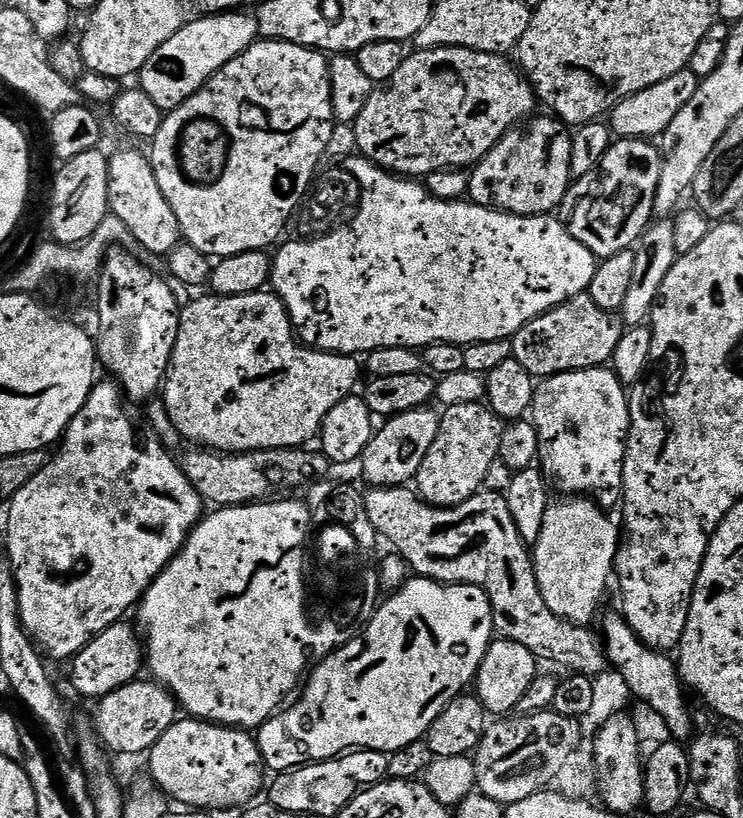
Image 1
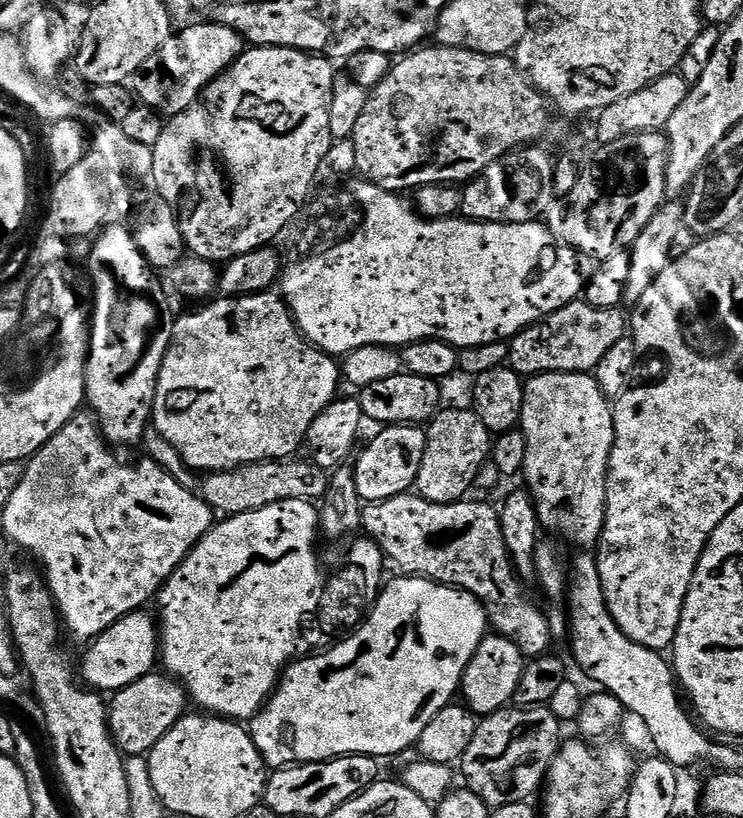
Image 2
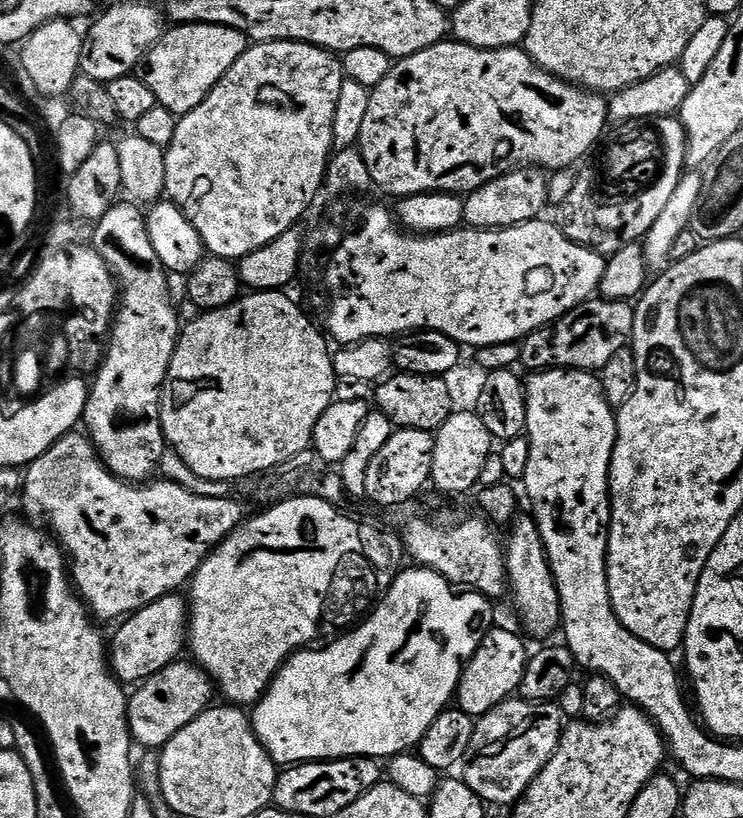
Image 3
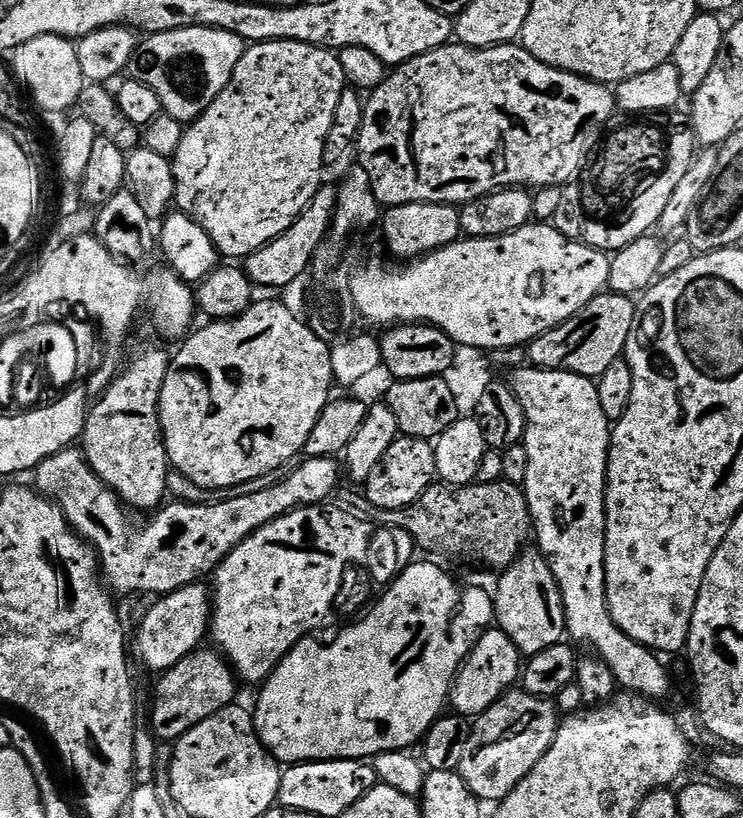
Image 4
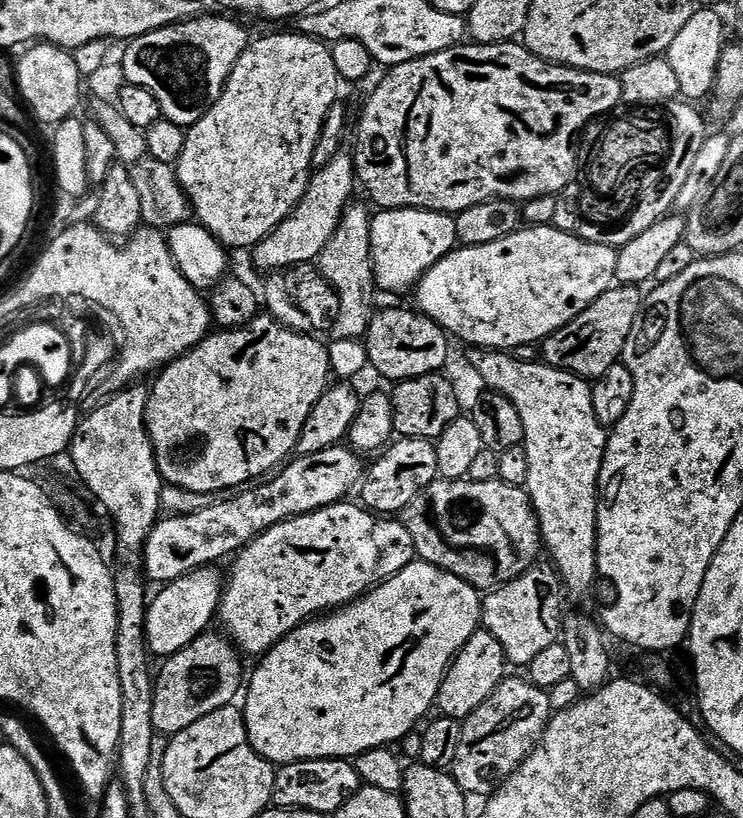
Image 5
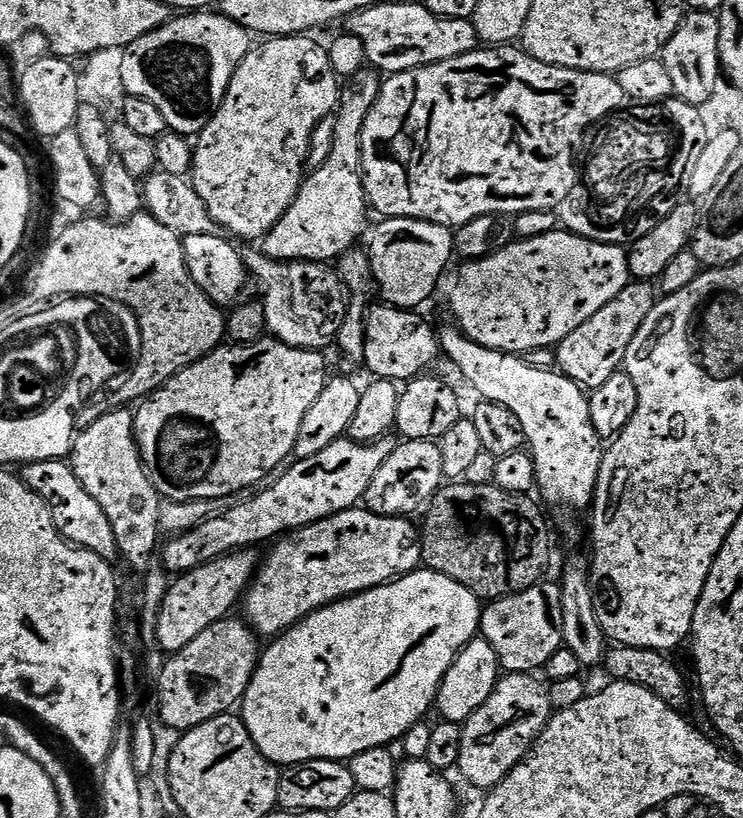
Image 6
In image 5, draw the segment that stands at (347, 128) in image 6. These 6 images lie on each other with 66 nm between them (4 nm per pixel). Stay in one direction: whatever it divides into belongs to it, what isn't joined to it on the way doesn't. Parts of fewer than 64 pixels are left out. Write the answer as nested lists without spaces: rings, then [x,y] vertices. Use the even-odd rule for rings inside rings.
[[[337,155],[308,181],[306,194],[298,202],[296,209],[261,244],[251,249],[253,262],[264,274],[283,273],[297,266],[311,265],[320,257],[322,250],[338,230],[340,220],[344,217],[344,209],[353,203],[352,191],[355,188],[358,188],[358,177],[353,157]]]

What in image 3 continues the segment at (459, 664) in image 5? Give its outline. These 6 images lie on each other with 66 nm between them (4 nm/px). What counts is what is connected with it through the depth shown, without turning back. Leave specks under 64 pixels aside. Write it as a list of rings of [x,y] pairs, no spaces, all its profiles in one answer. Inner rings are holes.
[[[499,626],[489,628],[488,633],[482,638],[478,650],[464,666],[464,673],[460,679],[460,684],[456,688],[455,703],[466,714],[470,714],[473,718],[479,718],[485,716],[490,710],[494,710],[504,700],[515,697],[519,693],[522,674],[528,665],[529,655],[529,649],[524,649],[523,642],[510,629],[499,628]]]

